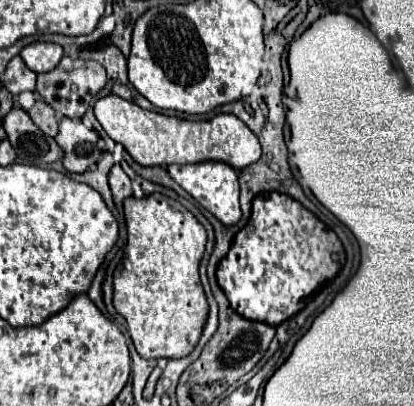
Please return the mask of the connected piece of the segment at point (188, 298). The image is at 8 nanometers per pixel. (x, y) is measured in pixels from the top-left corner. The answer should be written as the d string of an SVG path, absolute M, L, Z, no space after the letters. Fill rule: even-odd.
M160 193L142 199L124 199L124 217L128 229L126 261L124 269L114 275L114 307L126 319L134 347L144 359L186 357L196 347L208 317L208 301L198 277L198 265L206 245L206 229L182 203Z

